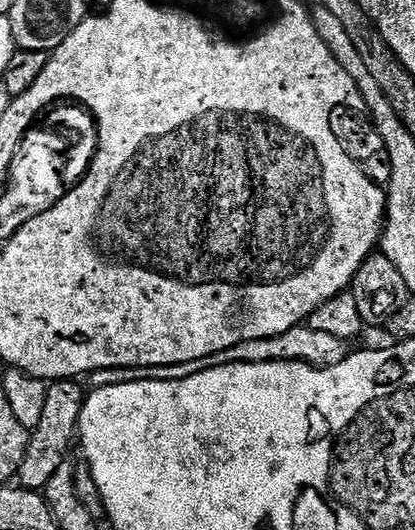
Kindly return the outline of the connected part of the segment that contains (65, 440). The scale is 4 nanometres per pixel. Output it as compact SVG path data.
M58 379L47 386L47 405L43 405L43 421L29 436L27 453L19 472L20 486L29 488L30 491L41 491L51 481L55 469L67 462L65 455L69 446L74 446L75 436L79 431L81 421L81 406L85 404L86 388L80 387L80 382L72 379Z

